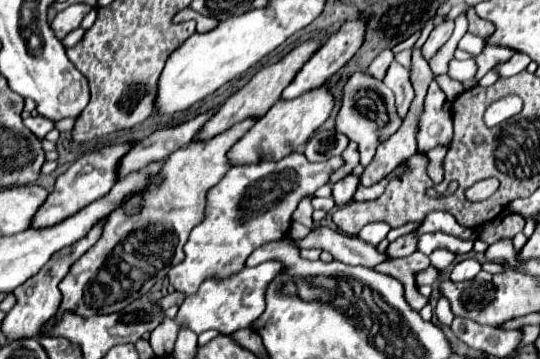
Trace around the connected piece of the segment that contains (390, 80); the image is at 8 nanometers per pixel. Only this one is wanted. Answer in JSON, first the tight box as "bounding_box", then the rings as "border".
{"bounding_box":[384,61,414,119],"border":[[[392,61],[392,65],[386,71],[384,83],[394,91],[398,115],[404,119],[408,109],[410,109],[412,97],[414,97],[414,89],[412,89],[412,83],[410,83],[410,77],[408,77],[408,69],[402,67],[398,61]]]}

